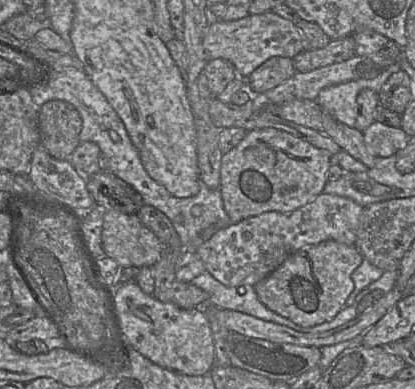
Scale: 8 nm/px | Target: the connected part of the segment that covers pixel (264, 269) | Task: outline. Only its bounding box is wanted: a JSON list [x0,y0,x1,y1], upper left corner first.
[196,192,363,289]

